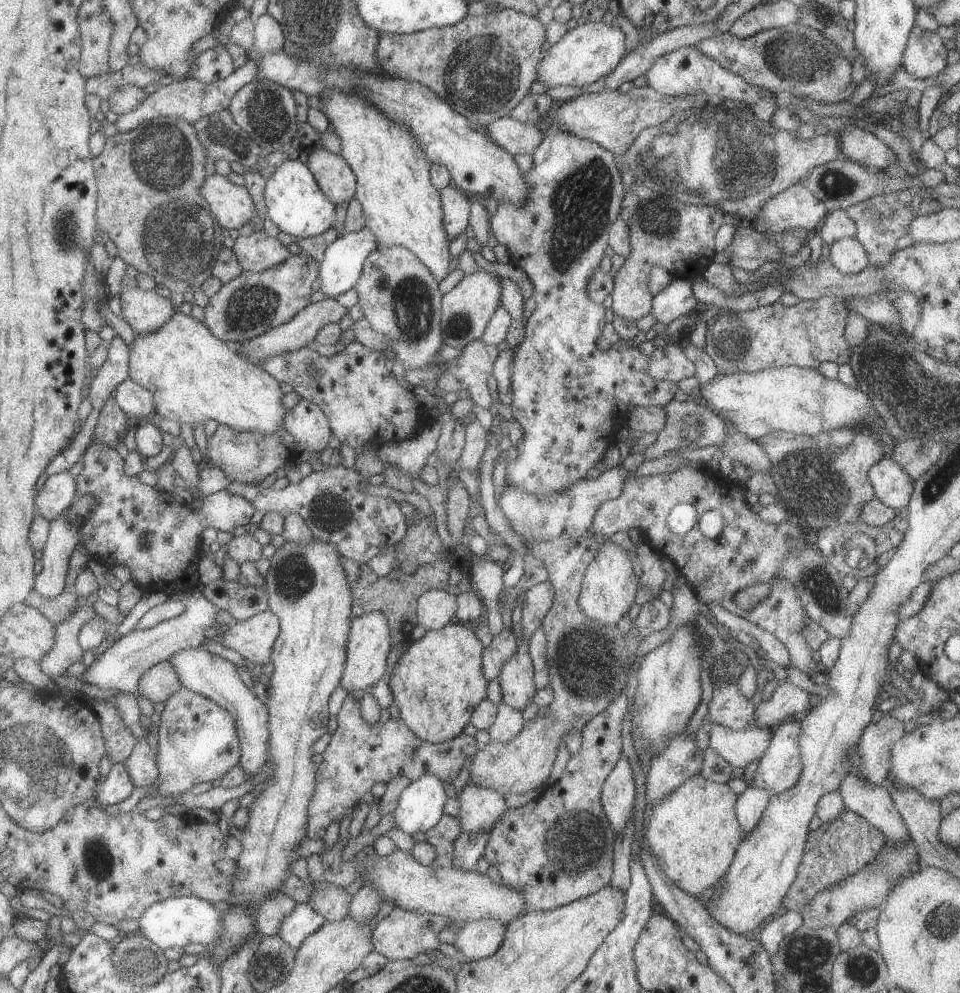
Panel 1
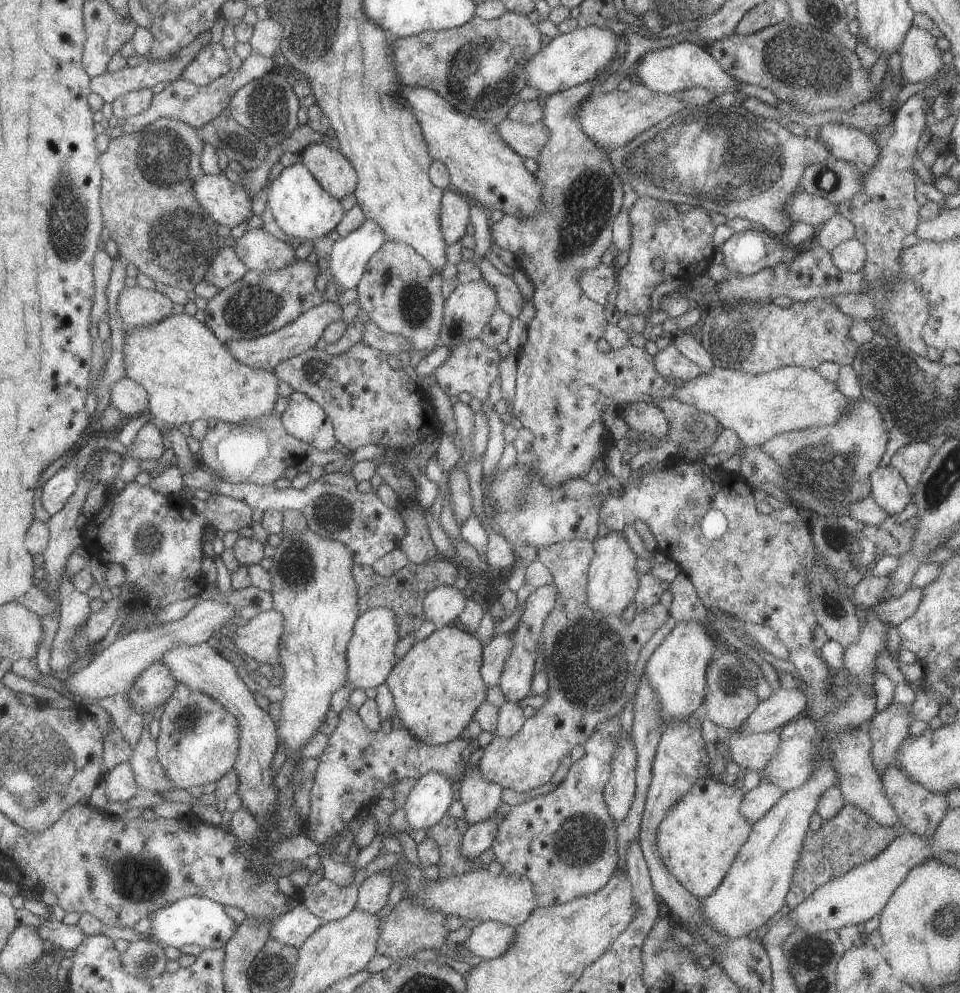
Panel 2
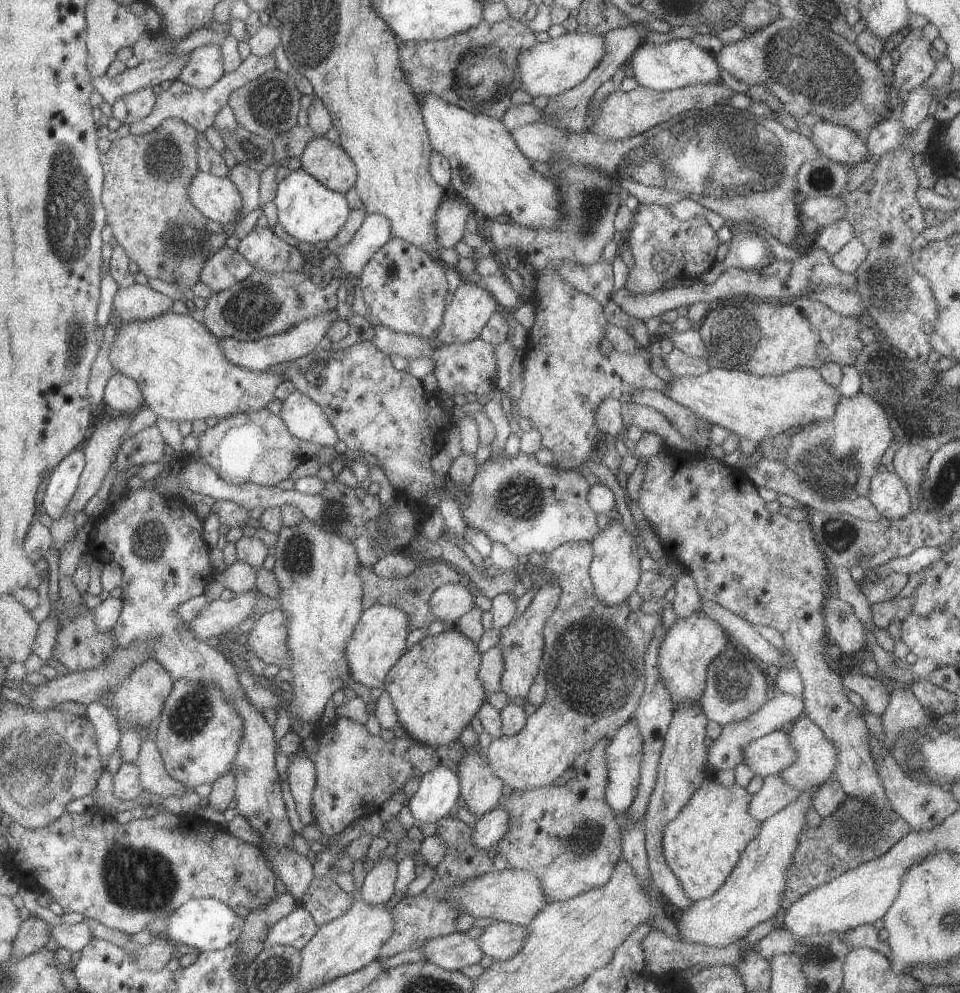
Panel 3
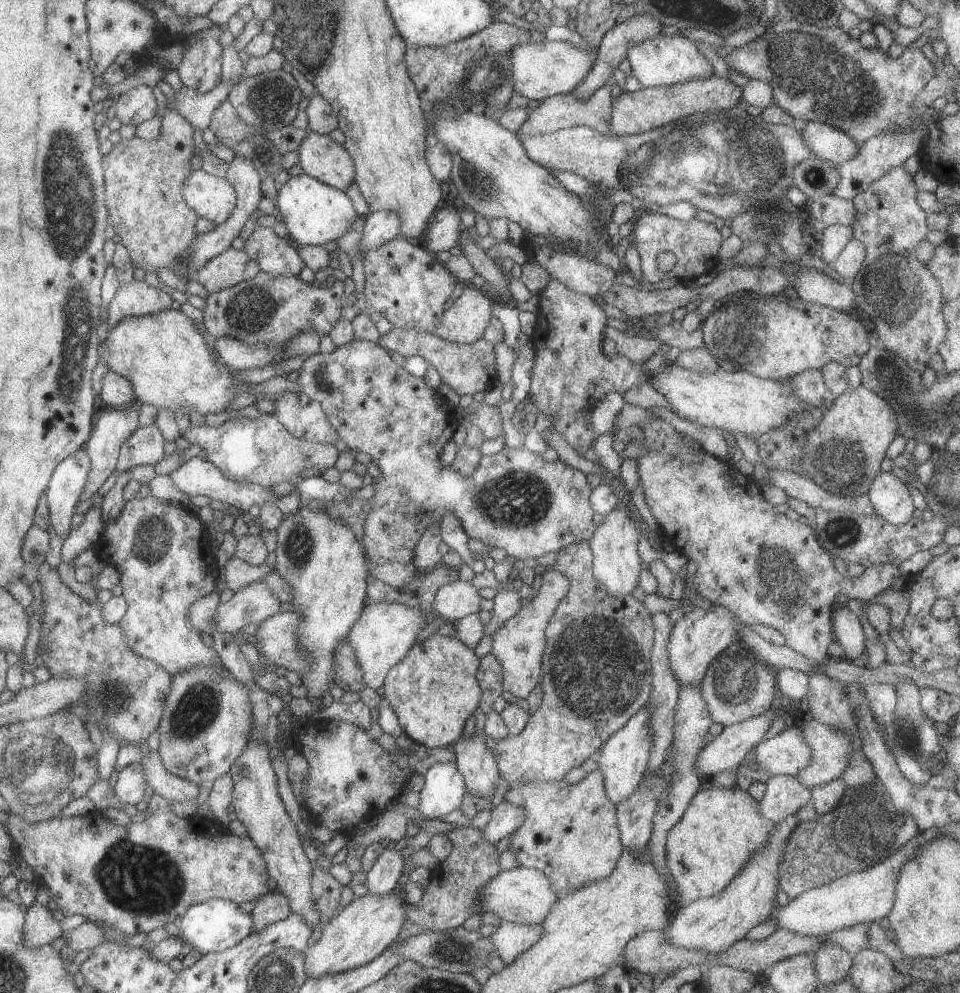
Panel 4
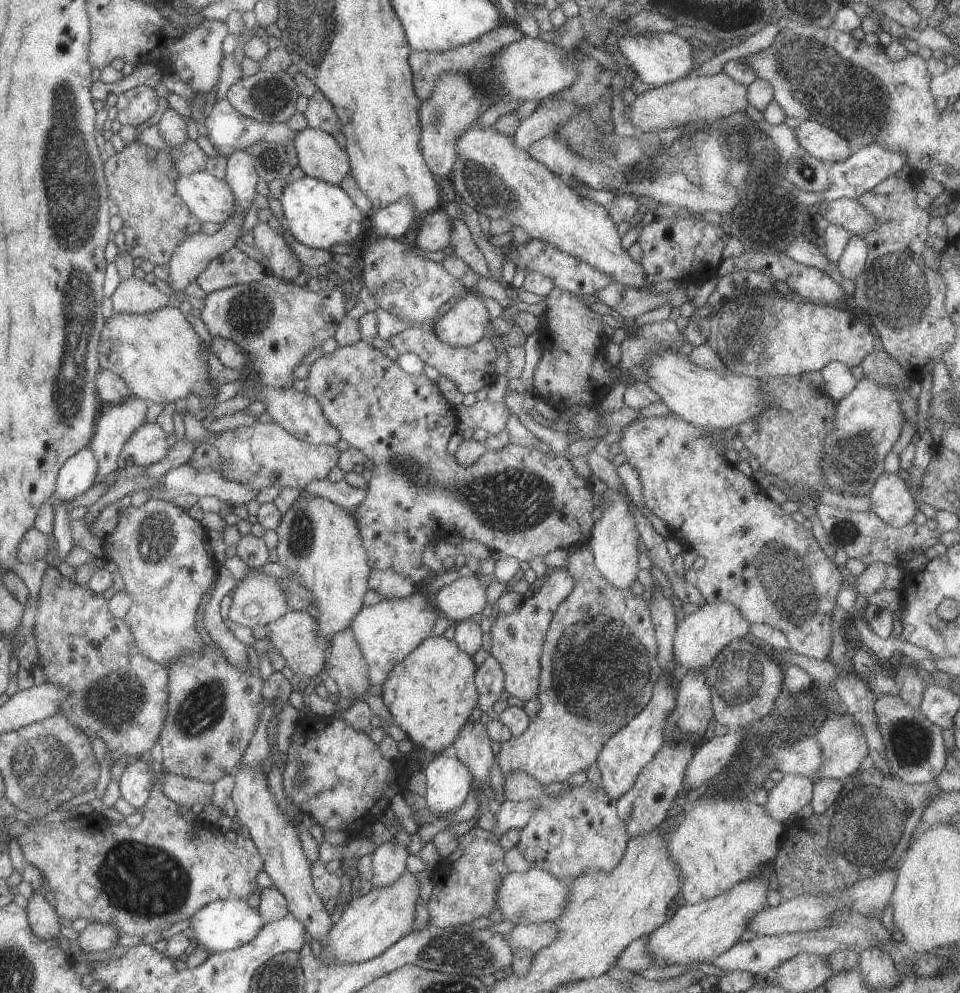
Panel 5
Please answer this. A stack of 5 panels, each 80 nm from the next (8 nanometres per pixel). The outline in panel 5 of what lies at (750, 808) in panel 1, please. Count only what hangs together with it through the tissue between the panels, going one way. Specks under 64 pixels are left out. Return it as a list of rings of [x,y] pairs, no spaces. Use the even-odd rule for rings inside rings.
[[[786,775],[768,795],[764,808],[774,820],[787,825],[790,816],[811,804],[814,780],[802,775]]]

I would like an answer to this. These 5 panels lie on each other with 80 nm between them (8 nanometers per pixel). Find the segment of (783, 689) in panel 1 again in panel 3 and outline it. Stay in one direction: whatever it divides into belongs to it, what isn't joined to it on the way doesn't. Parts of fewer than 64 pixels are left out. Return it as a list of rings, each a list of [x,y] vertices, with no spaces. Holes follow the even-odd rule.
[[[777,691],[775,697],[772,700],[768,699],[758,712],[750,715],[747,719],[723,727],[720,736],[714,740],[714,744],[707,748],[706,758],[709,768],[716,772],[734,770],[740,762],[744,761],[743,752],[753,740],[762,738],[775,730],[788,728],[804,712],[805,699],[803,697],[795,697]]]

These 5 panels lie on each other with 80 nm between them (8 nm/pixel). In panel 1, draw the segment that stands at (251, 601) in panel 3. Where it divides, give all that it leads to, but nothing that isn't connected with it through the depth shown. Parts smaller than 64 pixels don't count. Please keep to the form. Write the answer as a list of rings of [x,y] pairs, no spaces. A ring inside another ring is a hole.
[[[188,592],[187,609],[175,619],[170,619],[149,629],[134,629],[120,638],[113,638],[110,646],[81,674],[78,679],[91,688],[101,690],[117,690],[139,697],[139,682],[142,675],[155,664],[167,661],[178,651],[192,650],[204,643],[218,628],[216,616],[220,609],[210,602],[202,592]]]

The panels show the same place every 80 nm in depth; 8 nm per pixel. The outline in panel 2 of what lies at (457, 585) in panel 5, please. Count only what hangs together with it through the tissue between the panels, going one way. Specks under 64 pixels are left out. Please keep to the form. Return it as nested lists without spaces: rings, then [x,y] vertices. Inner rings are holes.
[[[438,585],[425,596],[425,617],[438,629],[453,624],[465,609],[468,596],[469,591],[462,592],[456,586]]]

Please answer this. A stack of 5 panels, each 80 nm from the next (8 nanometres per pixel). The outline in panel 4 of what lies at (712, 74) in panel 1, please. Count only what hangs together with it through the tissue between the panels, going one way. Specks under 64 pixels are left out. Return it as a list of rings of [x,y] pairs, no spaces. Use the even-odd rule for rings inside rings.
[[[659,34],[627,48],[627,58],[633,74],[644,87],[668,86],[692,79],[708,78],[714,74],[712,63],[698,51],[692,39],[681,35]]]

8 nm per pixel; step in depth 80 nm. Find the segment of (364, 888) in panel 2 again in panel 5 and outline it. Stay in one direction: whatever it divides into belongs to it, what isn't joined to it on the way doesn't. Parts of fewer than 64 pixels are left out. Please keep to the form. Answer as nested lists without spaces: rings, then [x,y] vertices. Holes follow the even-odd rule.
[[[396,840],[382,843],[371,856],[373,862],[372,887],[385,887],[392,884],[406,871],[408,846],[399,845]]]

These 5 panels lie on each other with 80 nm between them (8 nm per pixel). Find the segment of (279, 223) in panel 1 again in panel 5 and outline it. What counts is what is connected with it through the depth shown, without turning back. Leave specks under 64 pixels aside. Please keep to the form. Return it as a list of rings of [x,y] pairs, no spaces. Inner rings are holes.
[[[306,176],[288,183],[280,200],[287,232],[306,246],[330,251],[337,244],[356,243],[367,232],[368,216],[364,216],[340,185]]]

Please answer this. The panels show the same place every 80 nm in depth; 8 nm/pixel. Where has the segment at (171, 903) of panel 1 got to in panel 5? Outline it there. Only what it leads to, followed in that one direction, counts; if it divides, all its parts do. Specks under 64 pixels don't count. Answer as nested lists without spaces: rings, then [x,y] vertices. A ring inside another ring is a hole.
[[[232,897],[211,902],[197,910],[192,918],[188,934],[191,938],[211,953],[236,950],[242,945],[254,940],[258,933],[265,927],[260,911],[248,904],[248,899]]]

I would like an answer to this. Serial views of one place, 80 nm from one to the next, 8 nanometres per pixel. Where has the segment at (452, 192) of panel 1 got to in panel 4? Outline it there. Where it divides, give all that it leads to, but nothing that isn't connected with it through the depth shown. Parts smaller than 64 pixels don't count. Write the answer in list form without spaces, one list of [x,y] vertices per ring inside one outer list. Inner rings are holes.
[[[456,208],[437,210],[429,222],[428,230],[421,244],[433,254],[454,248],[464,230],[460,221],[460,211]]]

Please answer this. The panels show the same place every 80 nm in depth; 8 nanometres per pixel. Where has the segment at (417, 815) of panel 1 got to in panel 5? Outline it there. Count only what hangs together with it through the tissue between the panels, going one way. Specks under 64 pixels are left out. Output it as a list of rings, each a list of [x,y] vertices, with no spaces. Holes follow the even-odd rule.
[[[439,753],[424,764],[423,771],[427,776],[425,799],[430,811],[454,813],[464,804],[474,777],[456,754]]]

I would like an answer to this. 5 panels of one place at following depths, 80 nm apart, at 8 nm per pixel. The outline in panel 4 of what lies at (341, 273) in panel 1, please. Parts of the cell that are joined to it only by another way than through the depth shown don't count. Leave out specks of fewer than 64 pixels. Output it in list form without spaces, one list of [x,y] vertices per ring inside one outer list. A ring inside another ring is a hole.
[[[392,211],[370,212],[365,218],[365,225],[360,239],[360,248],[363,256],[382,243],[400,236],[401,216]]]

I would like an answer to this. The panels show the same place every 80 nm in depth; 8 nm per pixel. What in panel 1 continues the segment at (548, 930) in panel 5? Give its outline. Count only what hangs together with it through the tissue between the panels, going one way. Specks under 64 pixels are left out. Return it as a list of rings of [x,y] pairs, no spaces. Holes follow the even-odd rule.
[[[480,919],[468,922],[458,932],[454,946],[472,961],[485,959],[501,947],[505,924],[498,919]]]

